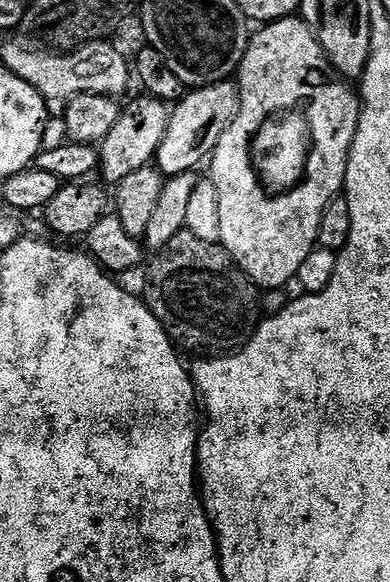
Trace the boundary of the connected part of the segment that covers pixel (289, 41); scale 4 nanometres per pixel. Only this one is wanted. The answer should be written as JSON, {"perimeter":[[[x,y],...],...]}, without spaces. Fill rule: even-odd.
{"perimeter":[[[292,16],[290,18],[278,18],[276,22],[266,23],[262,28],[250,35],[247,51],[243,57],[243,63],[239,65],[237,71],[237,85],[239,88],[239,106],[236,108],[236,114],[232,116],[232,120],[225,128],[224,134],[220,136],[218,144],[215,146],[215,152],[209,159],[209,167],[211,166],[211,174],[209,174],[209,180],[217,188],[217,200],[219,201],[219,211],[221,212],[221,232],[219,233],[219,242],[224,250],[231,256],[232,263],[238,266],[256,287],[266,288],[267,290],[277,290],[286,287],[286,282],[296,277],[301,268],[301,264],[305,264],[305,256],[309,256],[312,250],[316,249],[319,241],[319,225],[321,224],[321,216],[325,212],[325,208],[330,204],[333,199],[340,197],[341,191],[344,189],[347,180],[347,157],[351,155],[351,145],[355,139],[355,133],[359,127],[359,112],[361,109],[361,98],[358,93],[355,94],[350,90],[348,83],[344,81],[342,77],[333,69],[330,62],[327,61],[327,55],[324,54],[321,44],[315,39],[315,31],[303,21],[302,17]],[[304,100],[307,100],[309,106],[305,109],[305,117],[309,123],[309,133],[312,142],[306,146],[306,150],[303,150],[303,163],[308,168],[315,168],[321,172],[325,178],[325,182],[319,180],[305,180],[299,185],[295,185],[292,190],[286,192],[278,191],[274,187],[274,182],[270,179],[263,179],[263,169],[258,167],[258,156],[260,155],[255,140],[255,135],[259,133],[261,128],[268,129],[270,126],[279,127],[284,122],[290,122],[290,120],[298,118],[303,114],[302,104]]]}

